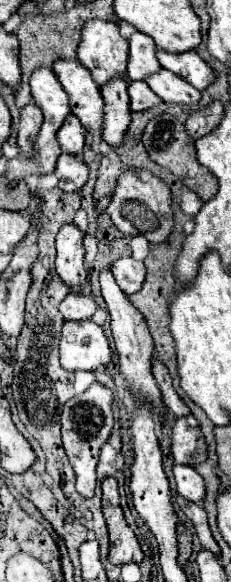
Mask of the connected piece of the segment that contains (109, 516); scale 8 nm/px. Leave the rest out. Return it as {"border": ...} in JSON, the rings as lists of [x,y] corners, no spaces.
{"border":[[[104,478],[102,480],[102,510],[110,534],[110,552],[108,562],[114,566],[122,566],[128,562],[142,562],[142,550],[138,544],[138,538],[128,528],[120,500],[118,500],[118,482],[116,478]]]}

